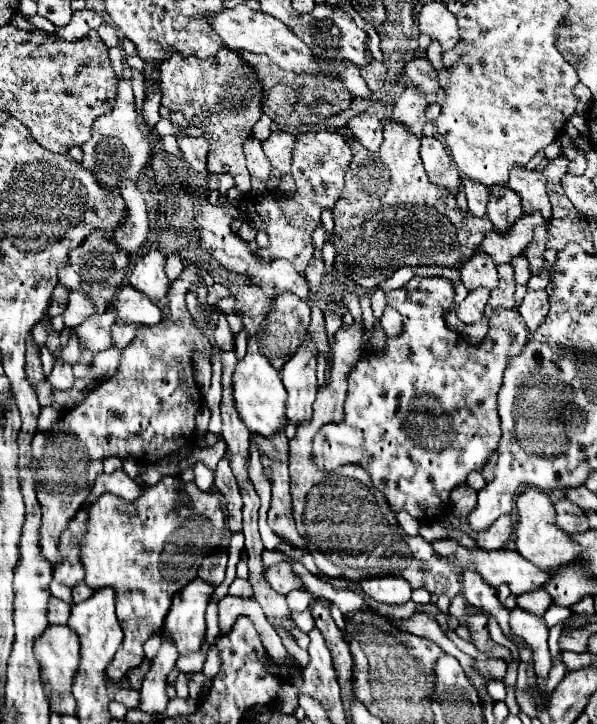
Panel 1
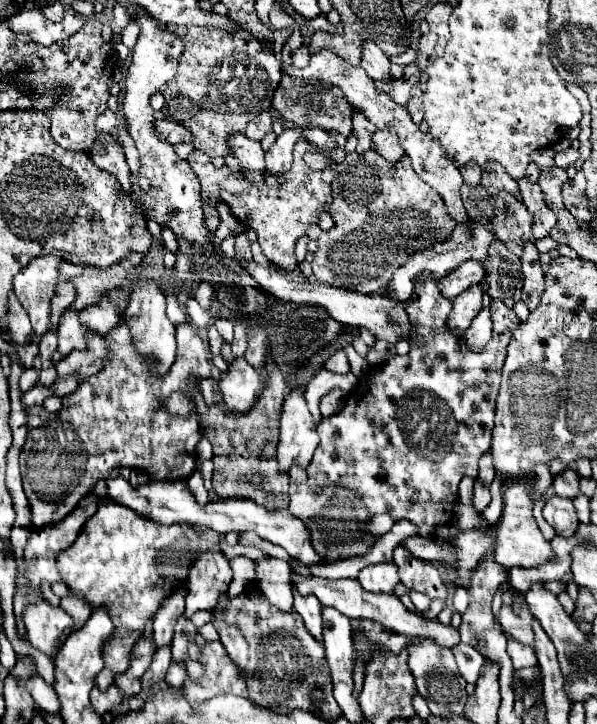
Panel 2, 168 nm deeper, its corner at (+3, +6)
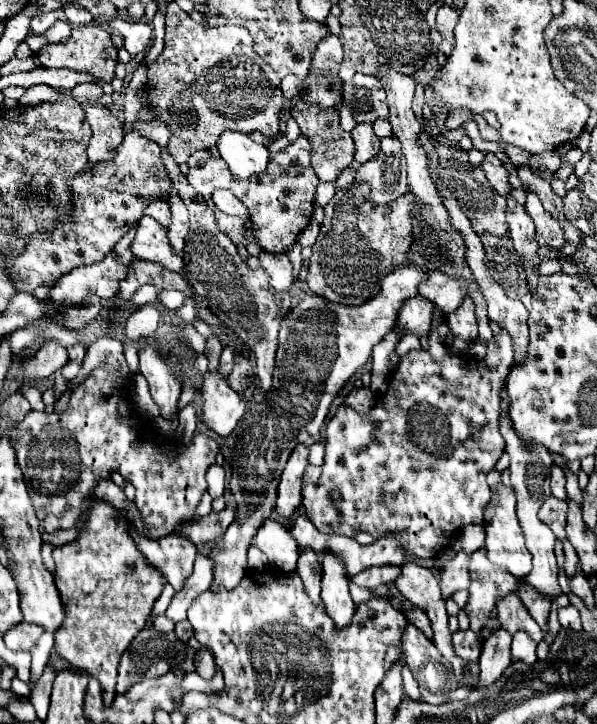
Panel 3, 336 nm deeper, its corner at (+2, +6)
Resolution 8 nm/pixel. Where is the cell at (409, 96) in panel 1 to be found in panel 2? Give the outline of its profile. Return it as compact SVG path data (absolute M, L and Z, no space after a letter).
M383 128L373 134L373 148L387 158L387 162L395 162L395 158L403 156L403 148L399 144L399 136L393 128Z

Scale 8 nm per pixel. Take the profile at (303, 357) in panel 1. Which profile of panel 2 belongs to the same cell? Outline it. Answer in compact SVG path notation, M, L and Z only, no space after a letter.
M295 388L285 396L283 404L281 438L277 444L279 472L289 472L291 464L307 466L317 444L319 436L305 400L305 392Z

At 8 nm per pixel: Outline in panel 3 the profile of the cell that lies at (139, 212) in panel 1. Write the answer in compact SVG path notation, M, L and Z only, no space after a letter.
M84 102L82 108L92 128L92 138L88 144L88 160L100 162L112 158L114 144L120 144L124 140L122 122L100 102Z

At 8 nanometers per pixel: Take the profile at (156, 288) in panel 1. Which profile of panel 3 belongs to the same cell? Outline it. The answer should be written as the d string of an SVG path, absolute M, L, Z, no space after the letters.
M152 346L140 352L140 374L144 374L150 384L150 394L160 406L160 416L164 420L178 418L178 398L182 386L168 366L168 360L162 358Z

